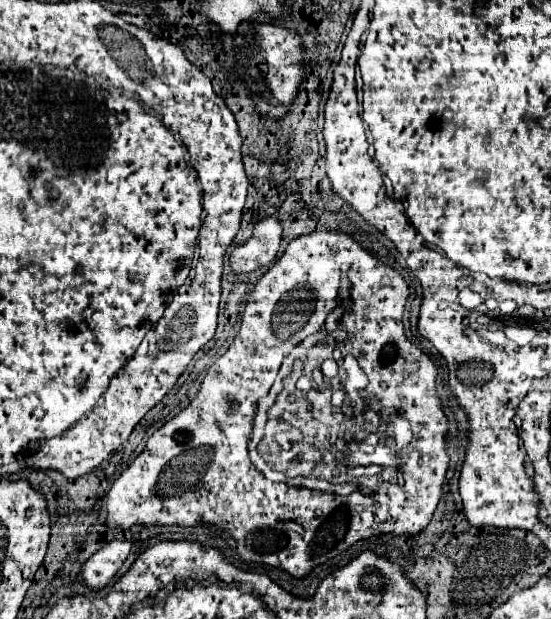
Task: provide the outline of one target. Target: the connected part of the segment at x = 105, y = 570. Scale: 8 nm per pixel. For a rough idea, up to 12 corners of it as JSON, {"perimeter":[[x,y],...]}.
{"perimeter":[[130,540],[108,542],[82,566],[92,590],[104,588],[120,570]]}

